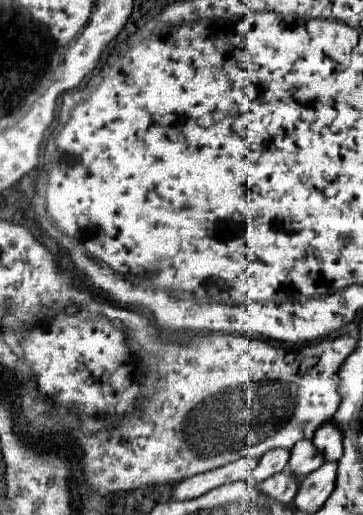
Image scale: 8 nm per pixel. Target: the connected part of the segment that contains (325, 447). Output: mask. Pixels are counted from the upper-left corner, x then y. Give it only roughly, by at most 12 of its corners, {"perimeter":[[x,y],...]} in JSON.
{"perimeter":[[322,424],[314,446],[326,462],[342,456],[342,432]]}

